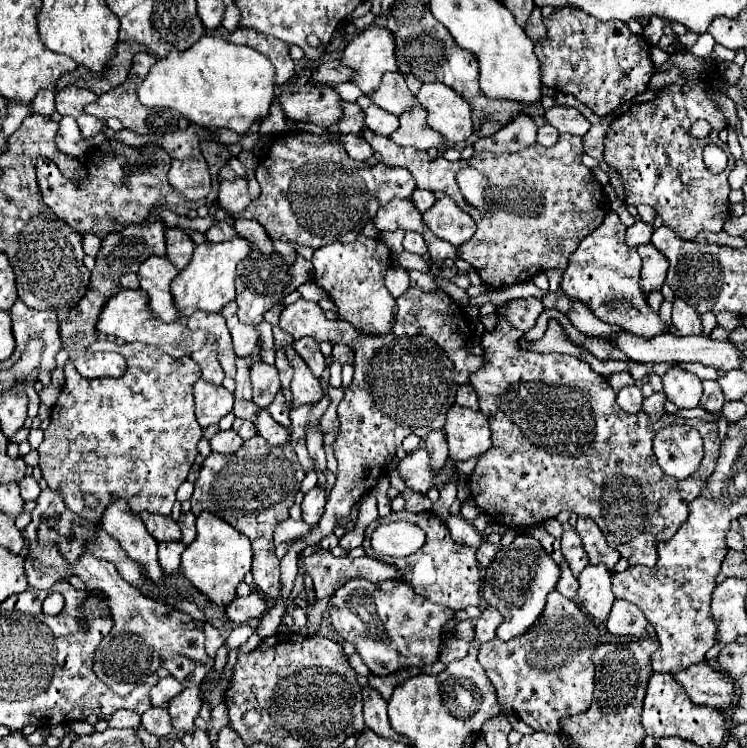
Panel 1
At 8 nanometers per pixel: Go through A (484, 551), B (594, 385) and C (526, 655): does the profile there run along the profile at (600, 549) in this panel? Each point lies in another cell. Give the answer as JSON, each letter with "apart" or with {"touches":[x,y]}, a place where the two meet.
{"A":"apart","B":{"touches":[602,533]},"C":"apart"}

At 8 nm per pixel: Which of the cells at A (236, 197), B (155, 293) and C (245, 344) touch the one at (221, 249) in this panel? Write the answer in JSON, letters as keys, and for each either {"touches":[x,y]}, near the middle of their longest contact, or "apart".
{"A":"apart","B":{"touches":[173,297]},"C":{"touches":[226,303]}}

